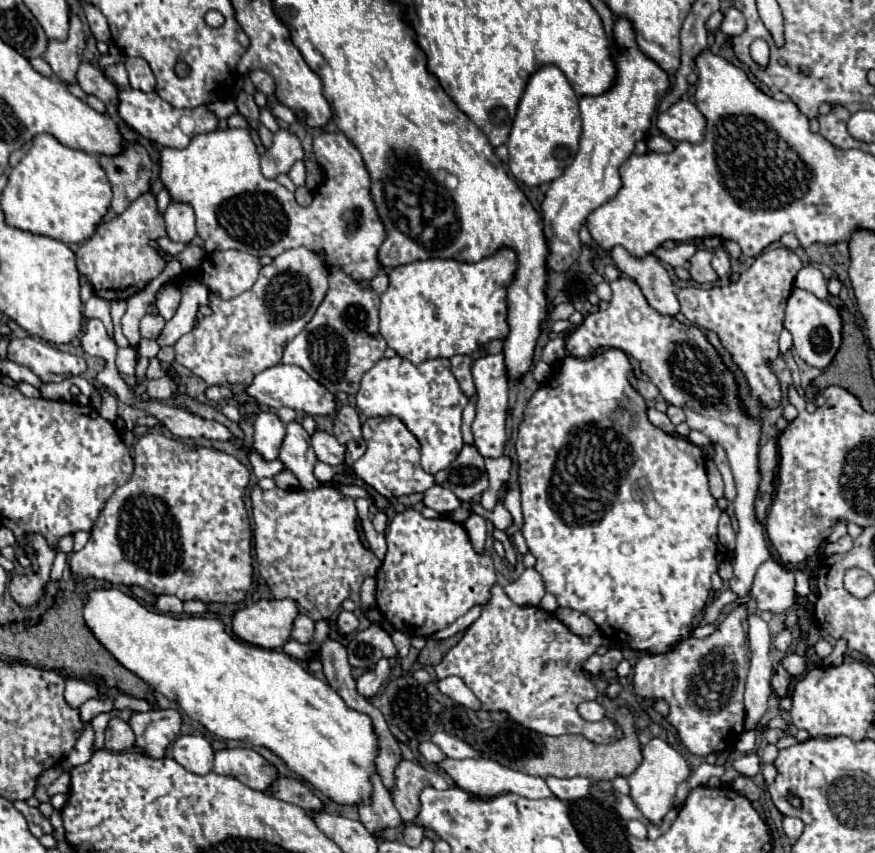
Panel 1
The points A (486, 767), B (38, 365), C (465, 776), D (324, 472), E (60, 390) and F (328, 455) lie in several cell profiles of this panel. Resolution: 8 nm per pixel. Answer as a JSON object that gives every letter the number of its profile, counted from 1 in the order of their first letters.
{"A":1,"B":2,"C":1,"D":3,"E":4,"F":5}

